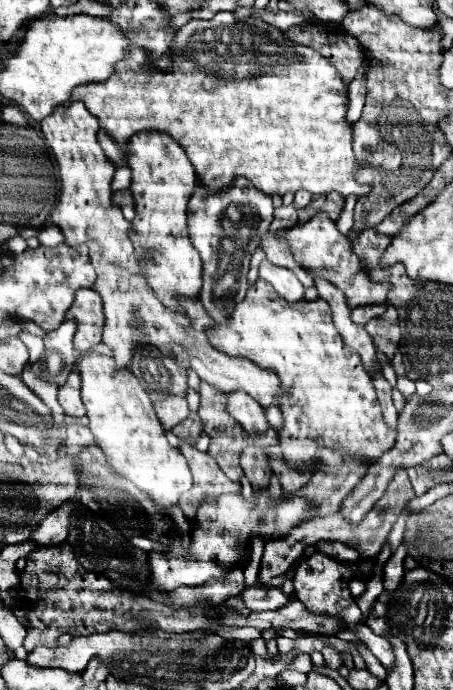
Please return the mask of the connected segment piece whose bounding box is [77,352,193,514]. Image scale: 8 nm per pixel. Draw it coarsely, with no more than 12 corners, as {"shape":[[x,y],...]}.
{"shape":[[79,356],[97,446],[159,512],[193,480],[131,370]]}

